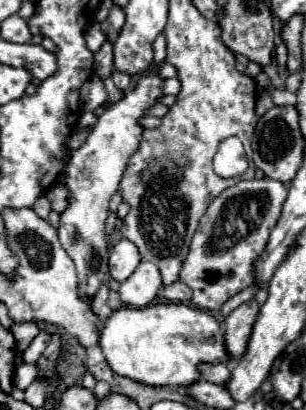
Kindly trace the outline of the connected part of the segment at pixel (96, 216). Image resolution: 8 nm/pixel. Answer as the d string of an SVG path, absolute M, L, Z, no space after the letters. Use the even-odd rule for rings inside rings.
M158 75L152 77L138 77L138 87L134 91L130 91L124 99L120 99L116 105L108 107L100 117L96 127L92 129L92 133L88 135L86 143L70 153L70 161L68 161L68 169L66 169L66 187L68 187L68 205L66 209L60 213L60 227L58 227L58 239L64 247L64 251L68 253L68 257L74 261L76 265L76 273L78 273L78 293L86 295L86 297L94 297L96 291L100 289L100 285L108 279L108 241L106 241L106 219L108 219L108 203L110 197L118 191L118 183L120 177L126 169L126 163L130 159L130 155L138 149L140 143L140 133L142 127L138 125L138 117L144 115L144 109L154 105L156 99L162 95L162 79Z

